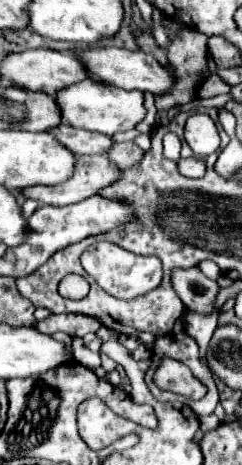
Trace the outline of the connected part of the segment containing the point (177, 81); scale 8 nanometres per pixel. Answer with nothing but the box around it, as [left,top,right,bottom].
[156,29,206,111]

